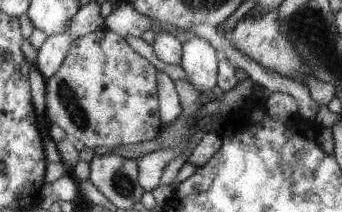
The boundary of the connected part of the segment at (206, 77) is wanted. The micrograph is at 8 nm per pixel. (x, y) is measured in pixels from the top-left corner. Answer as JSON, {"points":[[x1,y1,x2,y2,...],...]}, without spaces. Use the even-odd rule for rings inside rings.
{"points":[[191,36,182,44,181,67,190,82,200,93,206,93,216,85,218,55,215,47,200,36]]}

